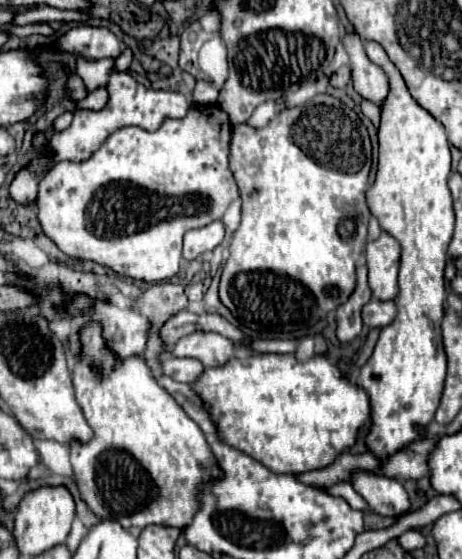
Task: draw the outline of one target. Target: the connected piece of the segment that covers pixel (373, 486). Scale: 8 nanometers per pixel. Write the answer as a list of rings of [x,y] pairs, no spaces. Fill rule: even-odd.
[[[355,472],[351,484],[367,500],[369,508],[381,516],[397,518],[409,510],[409,496],[395,478],[375,472]]]

